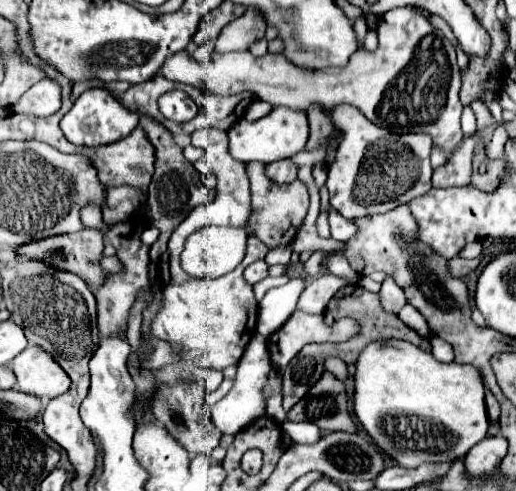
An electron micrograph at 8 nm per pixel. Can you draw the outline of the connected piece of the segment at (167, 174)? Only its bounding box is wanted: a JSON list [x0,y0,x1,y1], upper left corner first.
[139,118,209,262]

